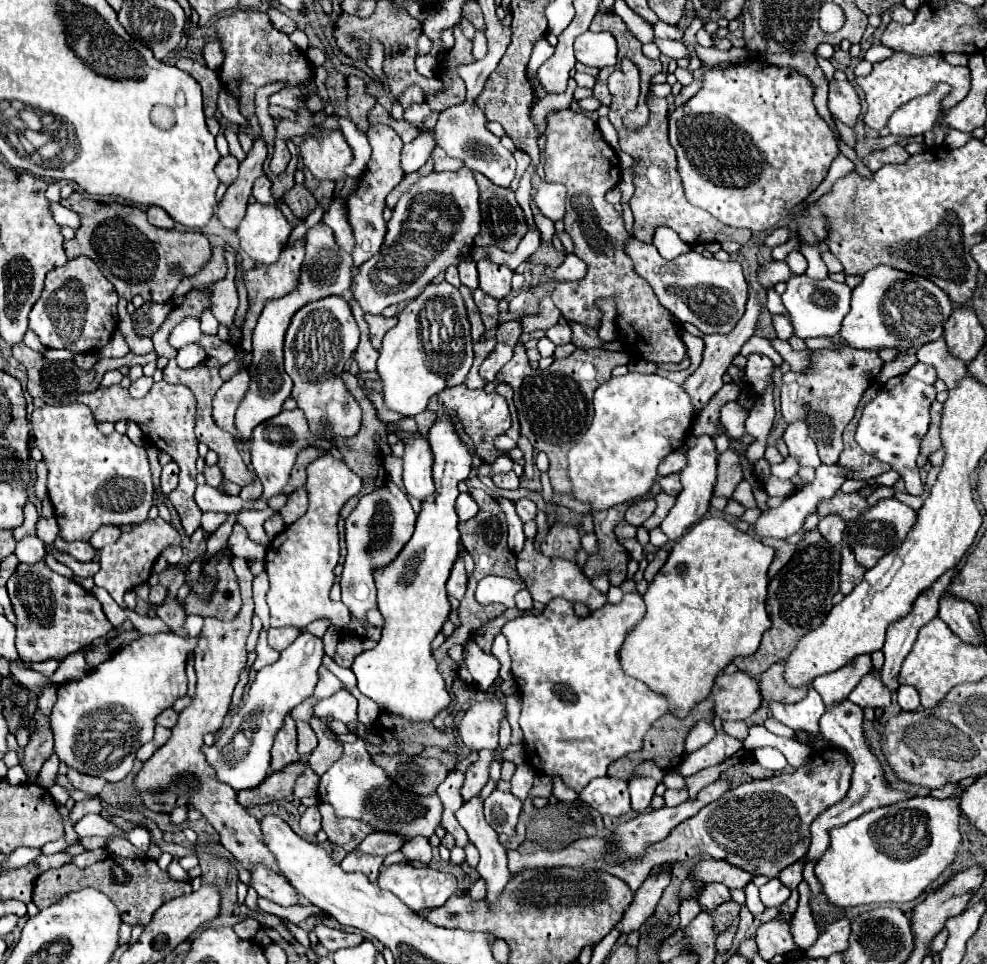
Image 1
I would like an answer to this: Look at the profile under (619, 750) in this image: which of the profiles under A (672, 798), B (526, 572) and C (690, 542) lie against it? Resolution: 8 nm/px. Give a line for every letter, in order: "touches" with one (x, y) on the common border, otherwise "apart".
A: apart
B: touches (560, 598)
C: touches (635, 677)

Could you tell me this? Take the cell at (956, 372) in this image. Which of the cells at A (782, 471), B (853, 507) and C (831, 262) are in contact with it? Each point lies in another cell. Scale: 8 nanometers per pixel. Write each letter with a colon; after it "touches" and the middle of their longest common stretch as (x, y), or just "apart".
A: apart
B: apart
C: apart

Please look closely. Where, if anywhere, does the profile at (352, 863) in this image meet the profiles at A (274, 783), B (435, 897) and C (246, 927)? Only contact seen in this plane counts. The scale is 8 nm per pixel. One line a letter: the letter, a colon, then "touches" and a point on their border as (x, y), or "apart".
A: apart
B: touches (378, 874)
C: apart

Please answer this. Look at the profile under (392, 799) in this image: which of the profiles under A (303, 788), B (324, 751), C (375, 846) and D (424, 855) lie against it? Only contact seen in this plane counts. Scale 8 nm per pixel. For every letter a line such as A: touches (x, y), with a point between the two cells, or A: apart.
A: touches (317, 785)
B: touches (333, 763)
C: touches (389, 834)
D: touches (418, 835)

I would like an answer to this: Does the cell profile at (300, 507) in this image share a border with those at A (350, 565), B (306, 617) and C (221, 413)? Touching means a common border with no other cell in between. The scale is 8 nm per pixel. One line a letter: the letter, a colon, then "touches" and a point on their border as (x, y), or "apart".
A: apart
B: touches (306, 510)
C: apart

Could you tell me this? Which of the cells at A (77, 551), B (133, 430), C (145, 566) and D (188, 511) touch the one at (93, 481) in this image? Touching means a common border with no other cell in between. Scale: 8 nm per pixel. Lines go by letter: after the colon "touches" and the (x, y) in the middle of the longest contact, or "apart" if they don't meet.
A: touches (72, 540)
B: touches (132, 441)
C: touches (139, 521)
D: touches (90, 409)

